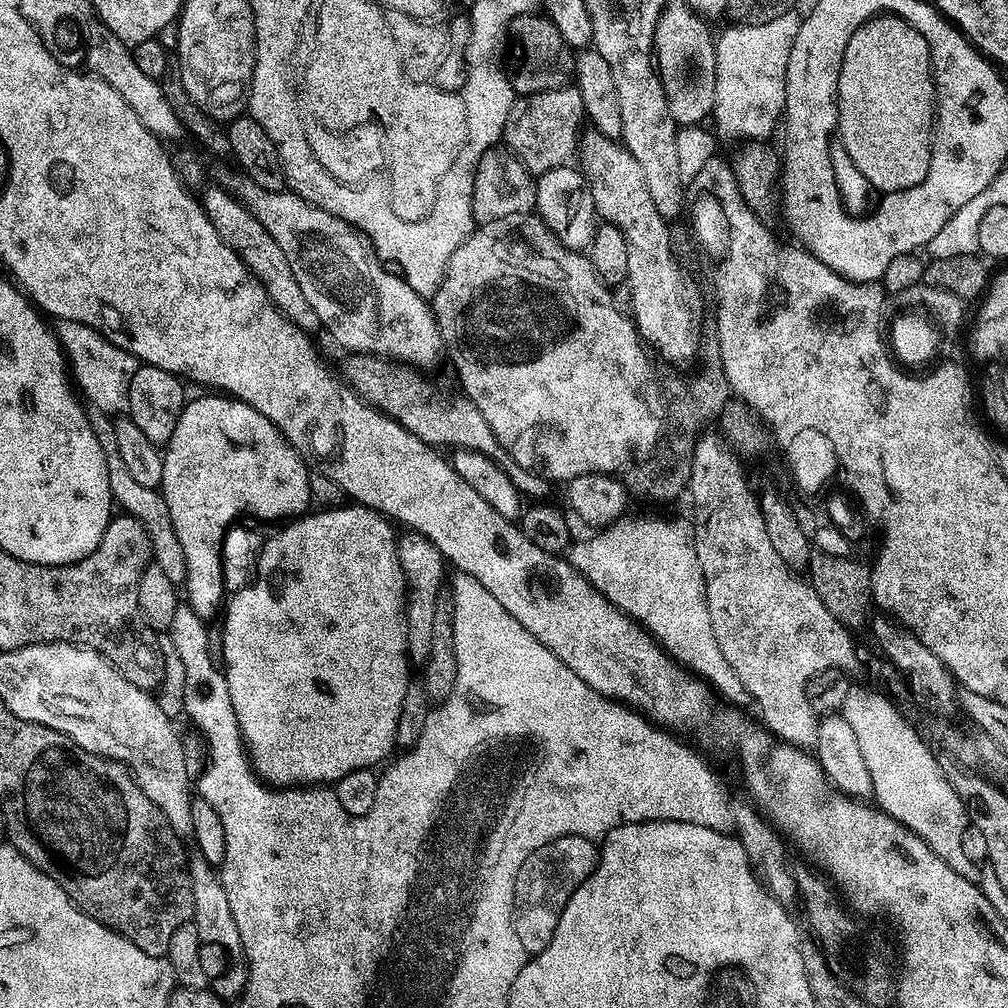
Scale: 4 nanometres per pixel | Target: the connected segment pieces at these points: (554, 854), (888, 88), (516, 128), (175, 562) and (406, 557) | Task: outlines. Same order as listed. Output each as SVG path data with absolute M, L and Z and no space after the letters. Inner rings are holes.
M563 836L546 846L538 846L538 850L534 850L534 854L522 862L514 882L512 925L525 952L535 954L550 946L566 902L596 869L597 859L598 848L593 841L585 836Z
M895 14L867 17L847 42L836 98L836 132L838 136L840 134L840 146L848 152L854 166L866 176L873 189L887 194L904 191L922 182L929 172L935 111L931 52L922 34Z
M574 86L521 96L510 106L502 140L529 173L548 172L567 165L571 156L573 159L582 132L580 123L584 124L585 120L582 94Z
M89 407L87 409L88 421L98 438L98 446L102 446L103 456L106 457L107 477L110 483L110 492L115 505L127 515L134 517L148 535L152 547L152 560L170 578L170 582L183 585L186 578L186 558L182 555L182 546L178 542L178 534L174 534L173 523L170 522L169 507L166 506L163 493L157 489L141 486L126 470L122 458L118 454L118 442L114 438L114 420L109 413L102 409ZM121 507L121 508L120 508Z
M413 530L405 531L397 539L396 549L406 585L404 619L408 625L408 658L413 665L423 666L428 661L430 654L430 633L434 630L436 604L442 599L440 586L444 578L446 561L438 550L438 546L434 546L434 542L430 542L430 538Z

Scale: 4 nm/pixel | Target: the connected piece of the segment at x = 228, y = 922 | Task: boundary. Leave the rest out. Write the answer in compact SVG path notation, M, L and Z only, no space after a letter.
M193 855L188 861L188 873L194 890L194 914L191 924L198 930L201 945L221 948L228 959L224 972L211 977L210 988L221 1000L232 1002L244 991L248 981L248 961L244 959L242 938L238 934L238 926L234 926L234 914L230 914L230 901L226 898L226 890L220 881L220 873L204 856Z

